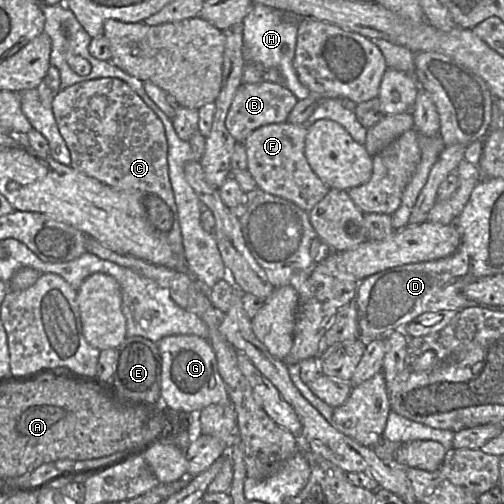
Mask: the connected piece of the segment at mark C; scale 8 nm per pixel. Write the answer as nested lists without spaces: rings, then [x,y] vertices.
[[[112,77],[75,83],[61,90],[53,98],[51,106],[59,132],[70,153],[70,167],[132,195],[140,207],[140,218],[145,228],[165,241],[177,257],[177,267],[173,269],[187,272],[178,211],[168,174],[167,139],[164,126],[156,114],[127,83]]]

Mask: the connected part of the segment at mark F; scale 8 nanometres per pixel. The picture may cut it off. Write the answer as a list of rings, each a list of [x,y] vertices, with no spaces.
[[[289,122],[268,124],[254,130],[243,142],[247,153],[247,171],[262,191],[287,199],[306,212],[329,192],[327,186],[312,170],[305,157],[308,126]]]

